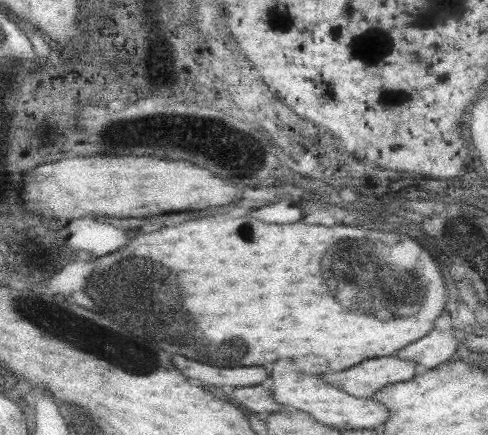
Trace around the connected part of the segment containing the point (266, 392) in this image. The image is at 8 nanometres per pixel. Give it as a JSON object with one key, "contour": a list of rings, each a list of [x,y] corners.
{"contour":[[[268,384],[234,388],[234,391],[227,397],[248,412],[262,413],[266,411],[271,414],[286,407],[274,399],[274,392]]]}

